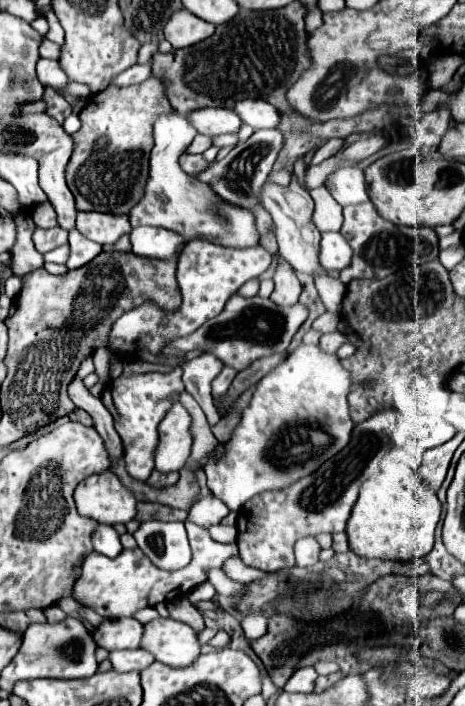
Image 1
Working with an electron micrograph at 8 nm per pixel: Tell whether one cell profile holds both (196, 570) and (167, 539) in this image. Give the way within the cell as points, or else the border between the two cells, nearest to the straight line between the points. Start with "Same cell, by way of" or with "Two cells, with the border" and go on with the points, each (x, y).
Two cells, with the border (137, 547), (159, 569), (174, 571), (183, 568), (192, 559), (185, 523)

